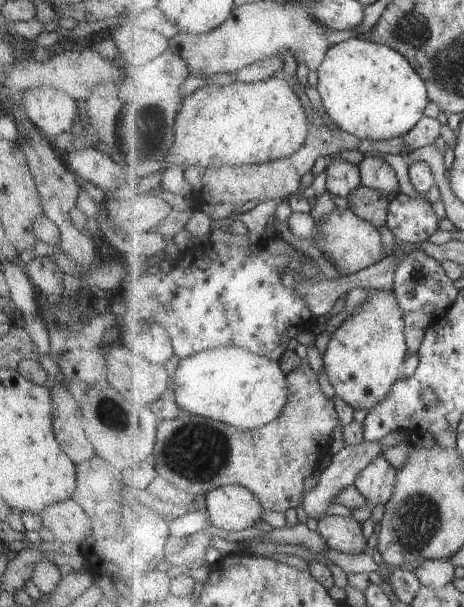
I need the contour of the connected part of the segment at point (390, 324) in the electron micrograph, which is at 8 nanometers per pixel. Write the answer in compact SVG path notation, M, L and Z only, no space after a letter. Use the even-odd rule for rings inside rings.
M370 289L367 300L358 312L344 320L330 336L323 353L323 369L336 395L355 409L369 411L380 405L402 379L404 360L408 358L404 335L404 310L395 290Z

